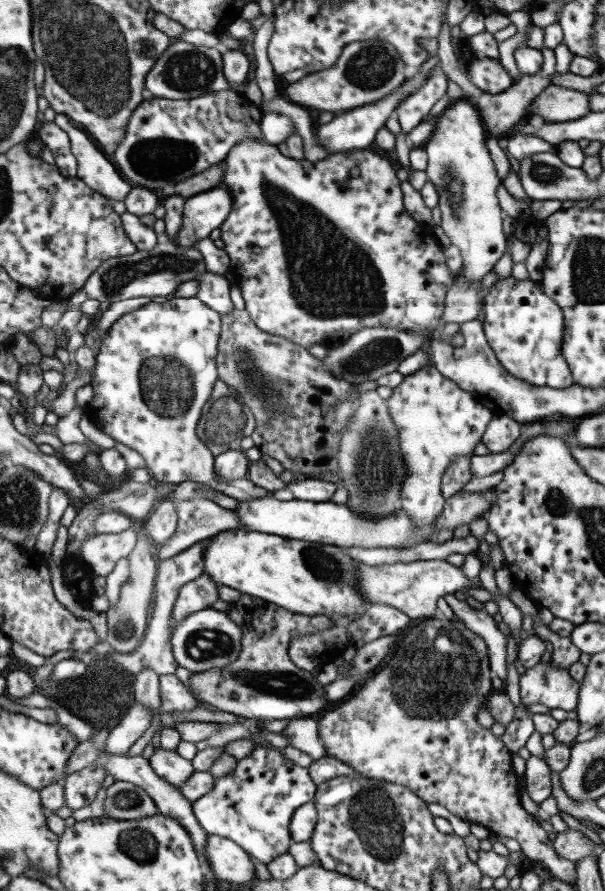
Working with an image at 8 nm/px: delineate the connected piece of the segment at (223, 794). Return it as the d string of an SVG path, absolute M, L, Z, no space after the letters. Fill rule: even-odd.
M258 744L246 759L238 760L234 772L215 777L214 788L192 802L192 808L200 826L208 835L230 839L256 860L268 864L277 856L288 853L288 847L293 842L289 831L292 815L296 808L313 800L316 789L317 784L311 779L308 767L296 766L281 754L281 750Z

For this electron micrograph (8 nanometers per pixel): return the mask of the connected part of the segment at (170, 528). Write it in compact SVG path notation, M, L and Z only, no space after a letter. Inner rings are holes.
M163 500L156 511L144 522L144 527L154 543L162 543L173 536L177 529L178 519L179 516L172 500Z

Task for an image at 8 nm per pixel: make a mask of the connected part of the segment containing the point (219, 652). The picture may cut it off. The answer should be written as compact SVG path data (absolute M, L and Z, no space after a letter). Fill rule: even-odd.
M213 608L188 614L172 631L172 651L179 666L194 673L202 673L212 668L224 668L232 665L242 651L242 630L236 622L230 620L226 612Z

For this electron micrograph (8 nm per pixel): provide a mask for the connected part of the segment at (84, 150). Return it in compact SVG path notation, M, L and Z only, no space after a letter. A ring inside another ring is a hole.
M56 114L53 121L58 125L58 128L68 133L71 152L78 163L77 178L111 202L124 201L131 192L132 185L122 176L111 157L103 152L84 130L73 124L65 114Z

